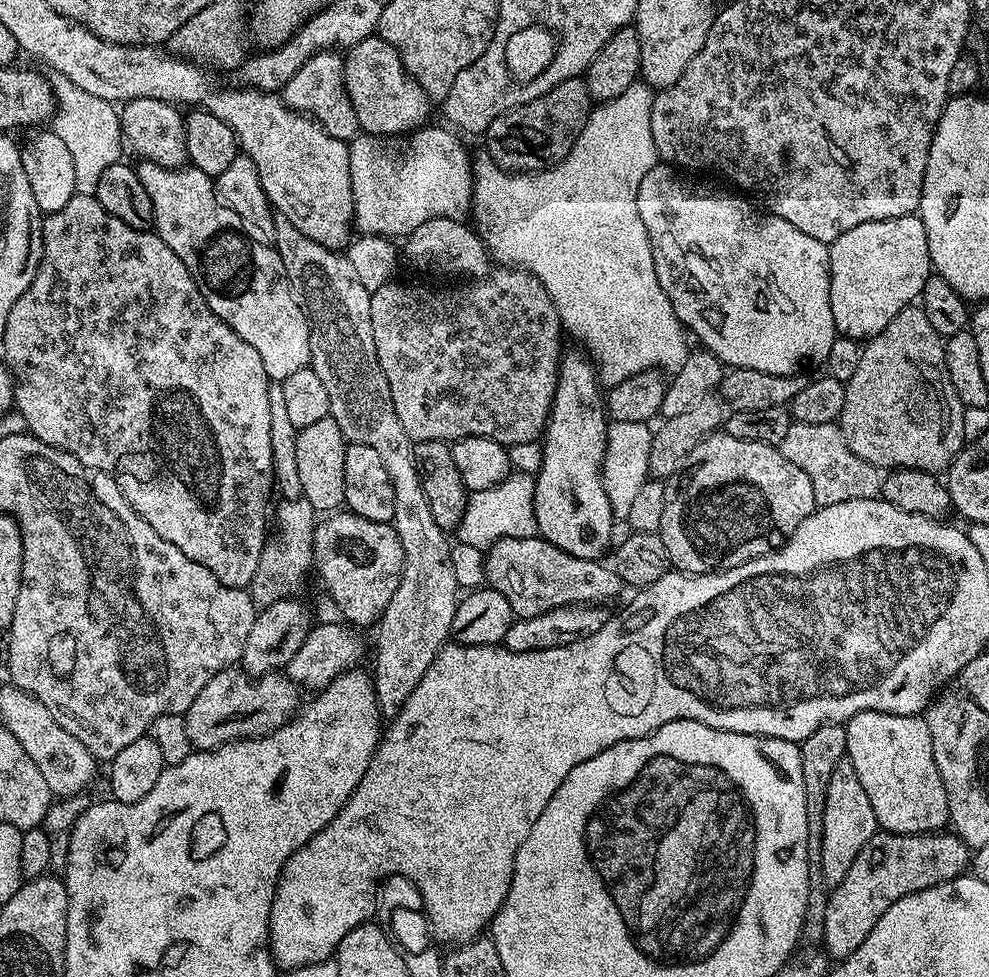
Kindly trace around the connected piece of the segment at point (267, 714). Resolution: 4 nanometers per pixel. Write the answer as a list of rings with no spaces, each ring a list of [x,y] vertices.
[[[236,666],[223,668],[218,674],[214,674],[214,678],[210,678],[210,682],[206,682],[206,686],[202,686],[198,698],[194,698],[194,702],[190,702],[190,706],[184,711],[186,735],[190,737],[192,747],[196,750],[221,748],[222,745],[235,740],[264,736],[267,732],[278,730],[296,715],[302,704],[300,695],[302,692],[297,684],[287,674],[281,674],[279,671],[267,672],[265,676],[257,678]]]

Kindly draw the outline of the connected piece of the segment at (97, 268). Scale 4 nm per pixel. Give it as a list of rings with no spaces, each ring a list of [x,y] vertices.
[[[74,195],[70,198],[70,202],[66,202],[66,206],[62,206],[62,210],[47,213],[42,220],[42,235],[44,237],[44,247],[40,253],[40,265],[36,267],[34,278],[30,282],[28,289],[22,294],[22,298],[18,298],[18,302],[14,302],[14,306],[10,310],[10,318],[6,318],[6,330],[2,334],[5,360],[3,360],[3,363],[6,365],[8,373],[12,375],[14,408],[24,419],[23,427],[31,435],[37,436],[42,442],[46,442],[55,448],[60,448],[64,452],[69,452],[74,458],[78,458],[78,462],[85,464],[87,468],[96,468],[100,472],[107,472],[115,480],[122,495],[128,499],[128,505],[159,536],[166,538],[166,542],[178,546],[178,550],[182,550],[182,554],[186,554],[186,558],[206,566],[206,570],[214,573],[222,583],[229,584],[232,588],[244,588],[251,585],[252,576],[256,573],[258,562],[262,559],[263,552],[260,551],[264,548],[264,511],[268,508],[268,495],[272,492],[272,400],[268,397],[270,381],[266,370],[262,366],[262,358],[258,358],[258,350],[254,350],[254,346],[242,342],[242,338],[238,338],[238,334],[234,334],[231,326],[218,319],[210,310],[210,306],[206,306],[206,302],[202,298],[202,294],[198,290],[190,270],[184,265],[182,258],[178,258],[178,254],[174,254],[174,250],[170,250],[170,246],[166,246],[166,242],[162,242],[162,238],[157,236],[155,231],[131,228],[126,226],[126,222],[118,222],[118,218],[114,218],[114,214],[110,214],[96,201],[95,195]]]

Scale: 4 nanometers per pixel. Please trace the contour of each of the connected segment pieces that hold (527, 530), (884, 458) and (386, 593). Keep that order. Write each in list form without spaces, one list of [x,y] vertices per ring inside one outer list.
[[[513,471],[501,484],[490,486],[490,490],[478,490],[471,493],[466,510],[460,519],[459,543],[484,550],[489,544],[507,536],[518,538],[537,535],[534,514],[535,489],[536,481],[529,473]]]
[[[909,306],[902,309],[878,335],[873,336],[862,348],[862,362],[854,370],[854,378],[844,385],[846,402],[838,421],[842,434],[866,462],[881,470],[898,468],[917,468],[923,472],[943,473],[956,459],[960,449],[965,447],[963,402],[958,398],[946,370],[944,340],[930,326],[924,309]]]
[[[336,510],[325,515],[324,521],[317,523],[314,528],[314,568],[320,571],[336,608],[345,616],[343,619],[349,625],[372,624],[379,621],[386,610],[394,590],[398,590],[398,582],[404,570],[404,555],[402,542],[398,542],[398,534],[391,523],[374,522],[370,518],[356,516],[347,510]]]

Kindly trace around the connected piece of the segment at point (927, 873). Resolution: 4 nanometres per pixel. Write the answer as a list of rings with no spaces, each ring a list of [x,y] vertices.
[[[877,831],[876,835],[866,842],[866,846],[854,858],[854,866],[846,870],[846,878],[831,889],[828,896],[828,905],[824,908],[824,945],[823,951],[833,961],[849,960],[866,942],[870,930],[878,926],[878,918],[894,906],[902,898],[906,898],[915,892],[921,892],[927,888],[933,888],[939,884],[945,884],[947,880],[955,880],[963,876],[970,868],[970,849],[967,844],[961,842],[960,837],[955,834],[925,834],[922,836],[903,836],[897,832]]]

